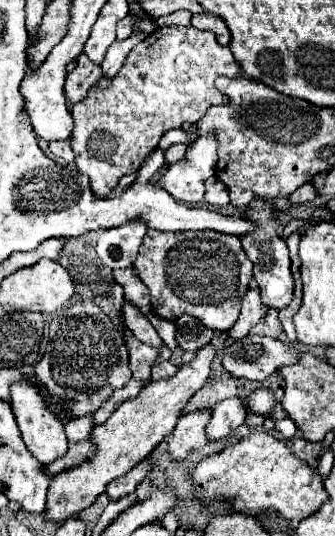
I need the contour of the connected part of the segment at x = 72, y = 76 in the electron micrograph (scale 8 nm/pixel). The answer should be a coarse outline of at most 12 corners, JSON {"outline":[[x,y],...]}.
{"outline":[[77,56],[67,74],[65,98],[79,102],[101,78],[101,66]]}

